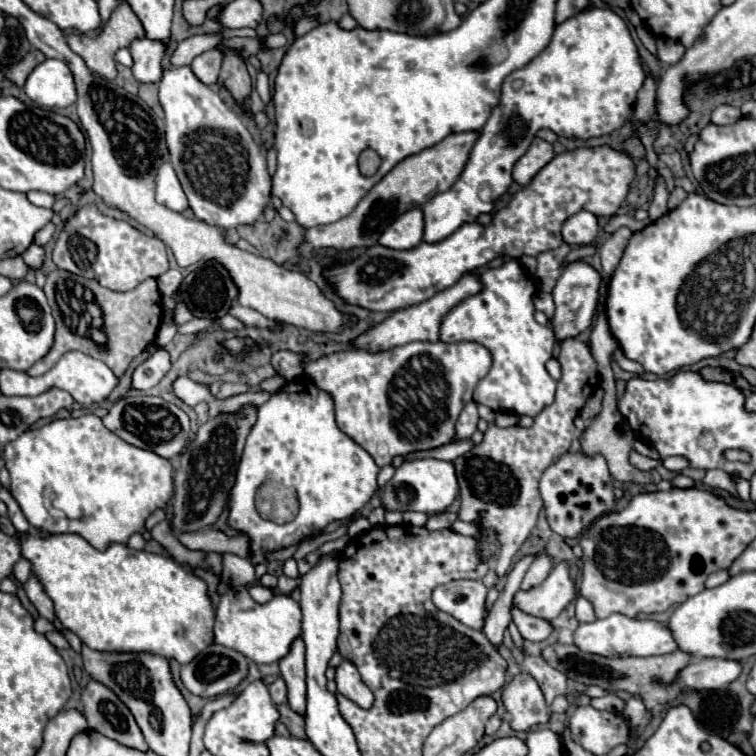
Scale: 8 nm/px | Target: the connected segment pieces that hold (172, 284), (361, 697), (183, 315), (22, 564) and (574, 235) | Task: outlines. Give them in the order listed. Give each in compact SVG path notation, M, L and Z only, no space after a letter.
M167 270L165 274L161 274L161 276L157 278L157 284L159 284L161 294L163 294L163 296L173 296L173 294L179 290L181 280L183 280L183 276L181 276L179 270Z
M343 660L343 664L337 668L335 680L337 680L339 694L343 694L351 702L355 702L359 708L367 710L373 706L373 702L375 702L373 692L367 688L367 684L361 680L357 668L349 660Z
M177 302L177 308L175 308L175 324L177 324L177 326L181 326L181 324L189 322L191 318L193 318L191 310L189 310L183 302Z
M21 558L21 560L15 564L15 568L13 568L13 576L15 576L17 582L23 584L23 582L27 582L29 574L31 574L31 562L29 562L27 558Z
M581 210L573 214L571 218L567 218L567 222L563 222L563 228L561 228L561 236L569 246L571 244L577 244L577 246L591 244L597 232L599 232L597 216L593 216L587 210Z

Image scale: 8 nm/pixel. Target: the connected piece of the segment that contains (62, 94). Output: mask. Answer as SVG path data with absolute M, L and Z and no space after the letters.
M61 60L41 62L25 82L25 94L45 108L62 109L77 100L71 70Z

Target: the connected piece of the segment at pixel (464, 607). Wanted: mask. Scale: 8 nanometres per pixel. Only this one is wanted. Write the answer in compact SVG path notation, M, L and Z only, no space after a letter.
M453 580L433 590L433 604L439 610L475 630L483 630L485 626L485 618L489 614L485 602L487 588L481 580Z

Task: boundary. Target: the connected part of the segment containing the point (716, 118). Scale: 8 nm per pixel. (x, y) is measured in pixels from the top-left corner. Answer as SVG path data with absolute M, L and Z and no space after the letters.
M719 106L711 114L711 122L713 124L735 124L741 118L743 118L743 114L735 106Z

